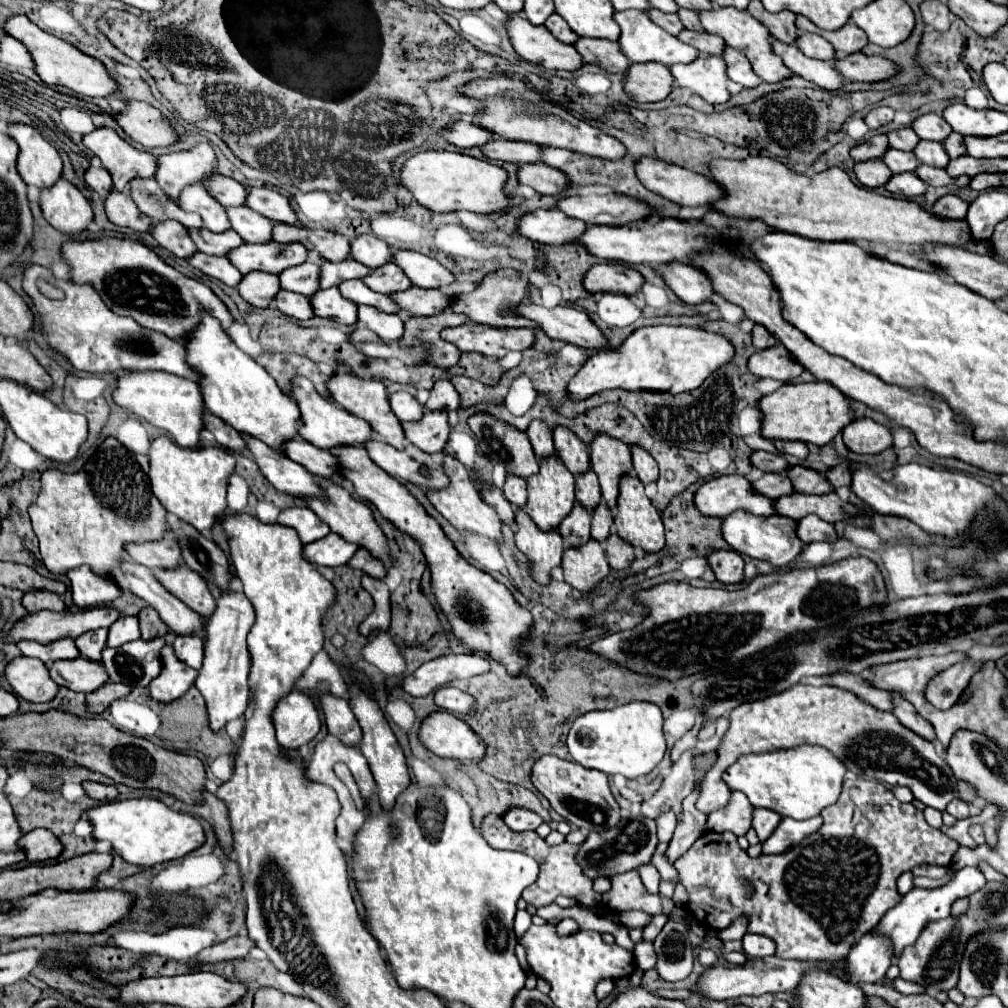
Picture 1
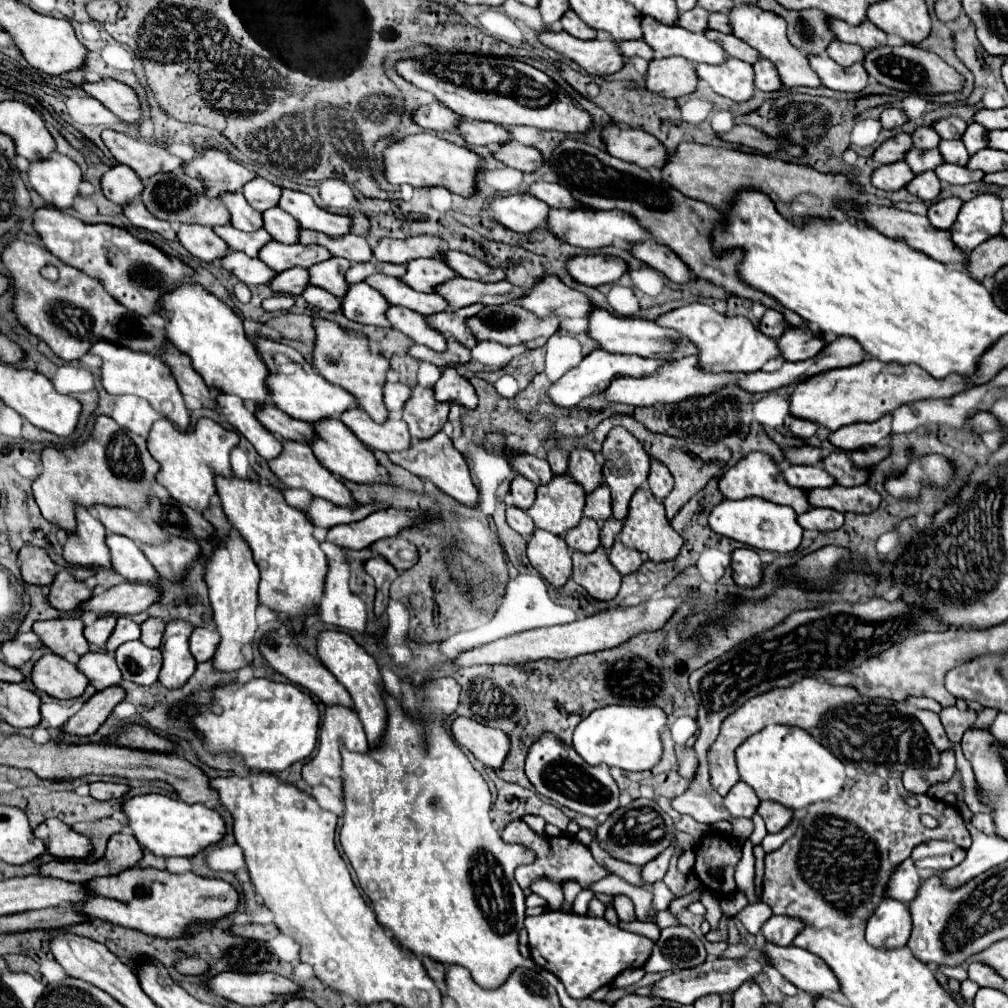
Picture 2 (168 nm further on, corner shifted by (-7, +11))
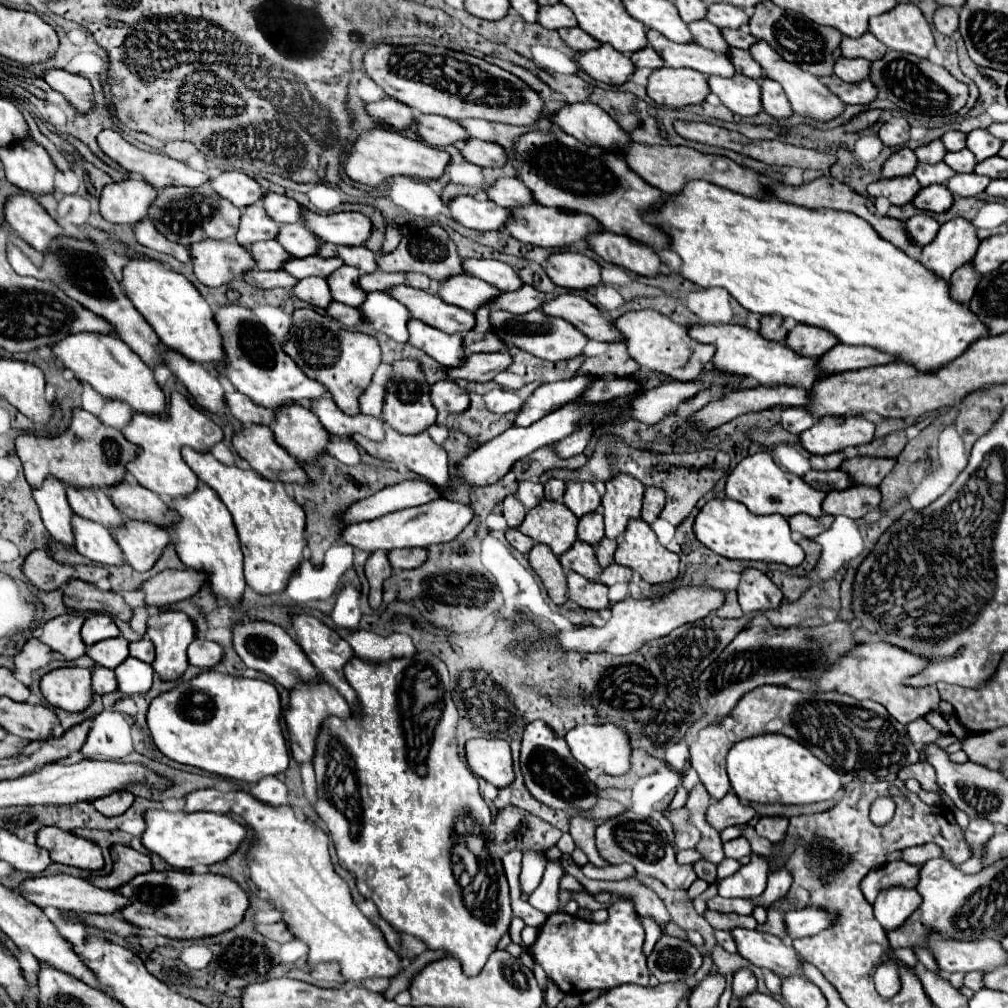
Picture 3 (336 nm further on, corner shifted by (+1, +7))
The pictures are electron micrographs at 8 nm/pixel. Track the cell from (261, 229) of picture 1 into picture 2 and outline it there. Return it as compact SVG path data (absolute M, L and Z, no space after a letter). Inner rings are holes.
M275 206L265 210L263 218L265 218L265 230L273 236L273 240L281 244L299 244L301 224L291 214Z

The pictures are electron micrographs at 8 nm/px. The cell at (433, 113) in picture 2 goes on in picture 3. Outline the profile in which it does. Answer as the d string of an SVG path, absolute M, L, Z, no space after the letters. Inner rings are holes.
M385 98L379 102L367 104L367 112L383 126L389 126L397 132L409 128L415 122L415 114L411 112L411 108L399 100L393 100L393 98Z

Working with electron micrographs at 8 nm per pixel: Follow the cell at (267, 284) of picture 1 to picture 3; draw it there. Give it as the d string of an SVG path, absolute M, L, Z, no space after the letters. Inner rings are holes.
M311 276L311 278L303 278L293 286L293 294L315 306L315 308L325 308L331 302L331 294L327 294L327 280Z

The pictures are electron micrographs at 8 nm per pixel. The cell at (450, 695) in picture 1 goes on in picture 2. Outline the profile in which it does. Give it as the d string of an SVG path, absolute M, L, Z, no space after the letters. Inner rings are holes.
M447 676L423 682L417 692L423 696L425 722L417 722L417 714L411 716L405 712L403 706L385 692L387 728L381 742L375 748L369 748L367 754L343 748L341 772L345 810L339 840L357 874L359 886L371 900L377 920L391 928L405 950L411 950L417 956L429 956L443 964L459 964L471 972L479 986L497 988L517 966L538 968L532 959L521 956L517 948L517 934L525 920L525 896L513 878L515 868L533 862L535 854L501 840L489 818L493 800L487 782L455 740L451 736L441 736L441 724L459 704L461 686L455 678ZM479 856L487 858L483 882L477 880L477 872L473 874L471 870Z

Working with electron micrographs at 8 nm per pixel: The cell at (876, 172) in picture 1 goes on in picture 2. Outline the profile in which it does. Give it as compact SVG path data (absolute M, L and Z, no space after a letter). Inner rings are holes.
M895 162L895 164L887 164L881 166L873 172L873 186L879 190L901 190L905 188L911 178L915 178L915 174L911 172L911 168L907 168L907 162Z

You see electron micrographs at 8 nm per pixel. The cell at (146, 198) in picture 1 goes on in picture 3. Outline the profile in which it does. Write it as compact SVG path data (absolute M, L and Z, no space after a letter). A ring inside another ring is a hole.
M209 184L189 188L189 186L167 186L159 190L155 202L149 206L147 218L153 226L167 236L171 242L189 246L195 240L213 238L213 240L227 240L233 238L239 226L239 208L235 208L229 200L223 200Z

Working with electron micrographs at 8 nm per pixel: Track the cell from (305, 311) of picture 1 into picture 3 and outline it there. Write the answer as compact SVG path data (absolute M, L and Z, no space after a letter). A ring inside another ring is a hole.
M331 302L327 308L325 308L327 316L339 320L345 328L351 328L355 326L359 320L359 310L357 308L351 308L351 306L345 306L345 304L339 304L339 302Z

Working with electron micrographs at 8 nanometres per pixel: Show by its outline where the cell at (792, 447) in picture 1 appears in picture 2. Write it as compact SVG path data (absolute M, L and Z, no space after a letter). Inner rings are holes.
M795 416L785 418L785 426L797 436L797 438L809 438L815 434L817 424L811 420L795 420Z

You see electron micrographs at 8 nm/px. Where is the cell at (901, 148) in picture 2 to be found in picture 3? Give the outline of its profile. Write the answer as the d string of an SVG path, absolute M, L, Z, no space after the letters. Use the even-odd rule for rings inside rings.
M903 146L897 152L893 152L887 162L883 164L883 178L895 178L895 176L909 176L917 164L917 158L911 148Z

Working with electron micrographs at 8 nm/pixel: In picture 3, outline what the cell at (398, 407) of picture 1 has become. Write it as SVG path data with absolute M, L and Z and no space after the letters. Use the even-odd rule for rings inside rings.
M371 384L367 388L367 392L363 392L363 396L361 396L361 412L371 414L371 416L381 416L385 394L387 394L385 386Z

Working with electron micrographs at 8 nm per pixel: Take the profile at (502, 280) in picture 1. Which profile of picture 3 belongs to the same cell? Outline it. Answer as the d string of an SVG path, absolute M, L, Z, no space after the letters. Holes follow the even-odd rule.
M561 294L553 300L543 302L541 312L545 312L547 316L559 316L575 324L575 328L579 328L579 332L583 332L591 340L597 340L597 342L621 340L619 332L611 328L611 320L605 320L599 308L581 296Z

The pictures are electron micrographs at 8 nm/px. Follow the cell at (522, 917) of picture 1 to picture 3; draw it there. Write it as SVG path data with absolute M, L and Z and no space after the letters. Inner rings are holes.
M549 860L541 886L529 896L529 904L547 916L557 912L557 890L559 890L559 878L565 874L559 860Z

